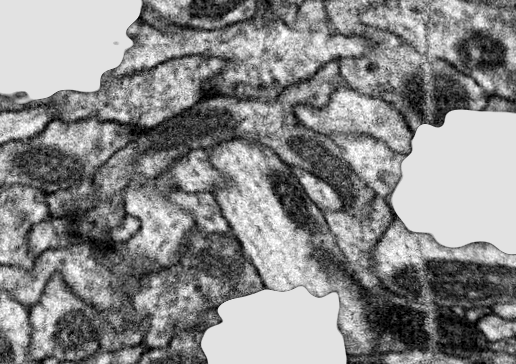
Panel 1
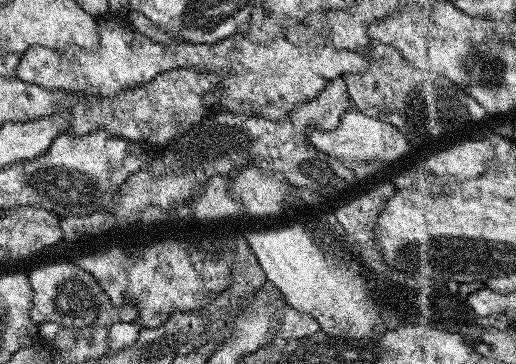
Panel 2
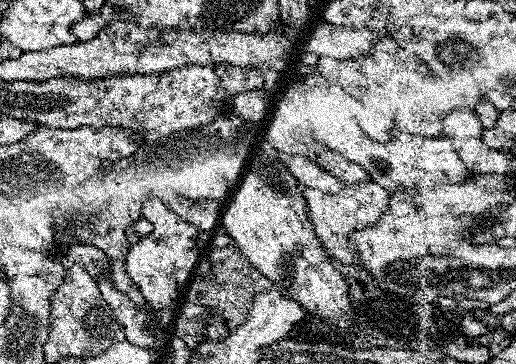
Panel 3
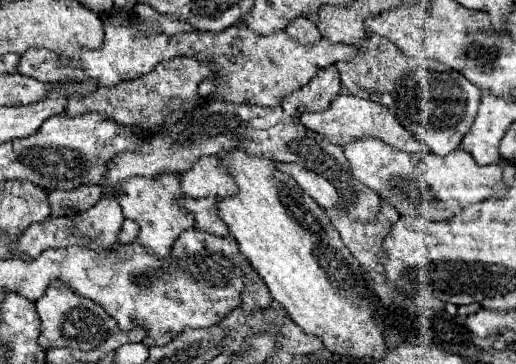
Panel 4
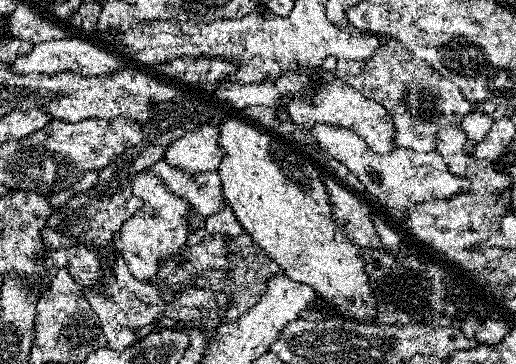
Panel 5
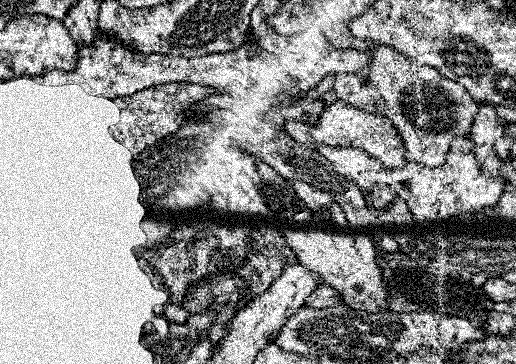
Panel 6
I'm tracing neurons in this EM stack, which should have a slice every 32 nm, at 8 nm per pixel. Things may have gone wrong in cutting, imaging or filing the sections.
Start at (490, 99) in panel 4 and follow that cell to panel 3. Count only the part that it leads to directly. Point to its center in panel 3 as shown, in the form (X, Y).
(488, 114)

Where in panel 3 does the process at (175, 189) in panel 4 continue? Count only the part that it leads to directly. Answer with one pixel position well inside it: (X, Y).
(162, 265)

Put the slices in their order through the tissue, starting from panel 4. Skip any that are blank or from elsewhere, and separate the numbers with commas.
4, 2, 1, 6, 5, 3

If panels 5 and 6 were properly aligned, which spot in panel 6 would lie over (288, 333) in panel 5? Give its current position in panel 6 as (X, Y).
(291, 320)

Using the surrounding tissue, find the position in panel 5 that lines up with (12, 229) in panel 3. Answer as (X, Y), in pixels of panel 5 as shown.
(4, 235)

